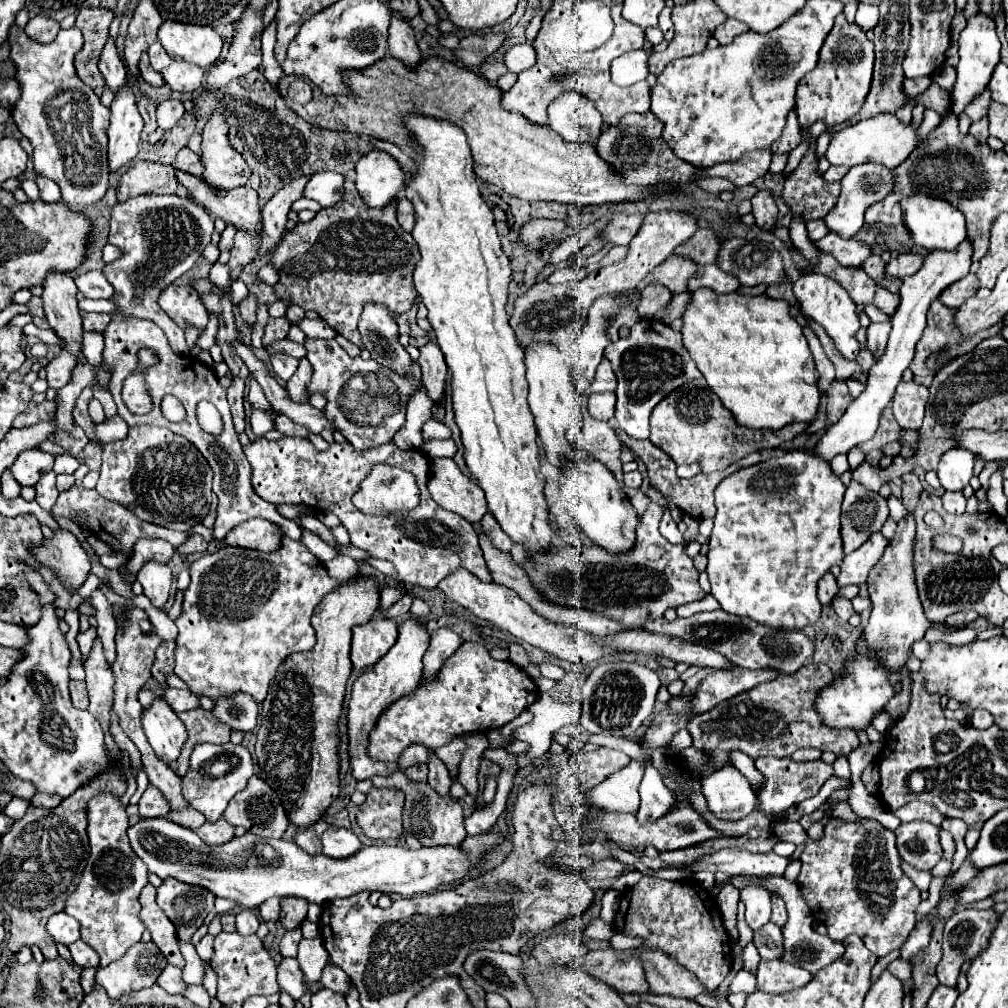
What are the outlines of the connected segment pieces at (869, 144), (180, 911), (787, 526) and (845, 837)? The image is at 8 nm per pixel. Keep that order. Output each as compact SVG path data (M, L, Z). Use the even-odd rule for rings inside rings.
M879 114L869 120L861 120L853 126L845 126L841 132L837 132L829 142L825 156L835 166L843 164L851 168L863 162L879 162L889 168L897 168L911 154L915 144L917 144L917 138L915 138L915 128L911 124L907 126L901 124L895 118L895 114Z
M173 878L163 880L163 886L157 888L157 904L175 924L177 938L181 942L189 942L193 938L205 916L213 910L213 902L215 896L209 890L181 884Z
M801 450L769 458L749 468L741 468L721 480L715 490L715 526L709 538L707 574L711 594L719 600L721 610L747 616L771 628L803 630L813 626L821 616L817 600L817 582L831 566L839 566L845 558L841 538L841 500L847 486L833 474L829 462Z
M829 818L821 840L813 840L797 822L777 820L773 822L773 832L781 842L793 842L795 846L803 846L803 852L799 856L801 874L797 878L799 892L807 902L807 906L811 908L815 920L825 924L829 938L845 940L845 936L857 934L865 942L865 946L879 958L901 946L901 940L905 940L909 928L913 928L917 920L917 906L921 904L921 892L901 870L901 858L895 848L895 834L891 830L887 830L873 818L859 818L855 822Z

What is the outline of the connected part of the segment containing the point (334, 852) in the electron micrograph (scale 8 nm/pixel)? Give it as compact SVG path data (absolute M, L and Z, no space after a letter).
M331 826L321 836L323 842L323 854L329 858L349 858L361 850L359 838L353 834L353 830Z

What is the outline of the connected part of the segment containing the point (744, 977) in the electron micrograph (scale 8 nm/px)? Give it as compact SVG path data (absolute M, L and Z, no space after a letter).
M741 970L735 976L735 980L731 982L729 992L747 992L747 994L757 992L757 976L753 972L749 972L749 970Z

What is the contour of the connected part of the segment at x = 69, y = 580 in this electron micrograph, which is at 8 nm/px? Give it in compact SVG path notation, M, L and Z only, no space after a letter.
M67 530L55 532L51 542L45 540L41 548L35 548L35 556L41 564L51 566L69 588L81 588L91 570L91 562L77 536Z

